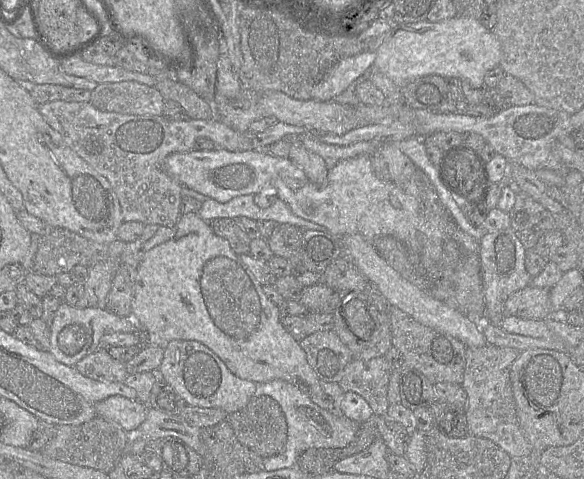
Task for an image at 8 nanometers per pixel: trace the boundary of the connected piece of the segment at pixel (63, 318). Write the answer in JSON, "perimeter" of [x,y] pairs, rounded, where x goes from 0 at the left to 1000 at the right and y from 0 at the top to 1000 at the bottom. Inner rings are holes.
{"perimeter":[[[106,630],[94,651],[86,678],[86,724],[82,735],[115,764],[128,764],[146,743],[171,729],[171,708],[185,693],[233,695],[238,678],[226,662],[205,662],[185,649],[161,641],[128,643]]]}

